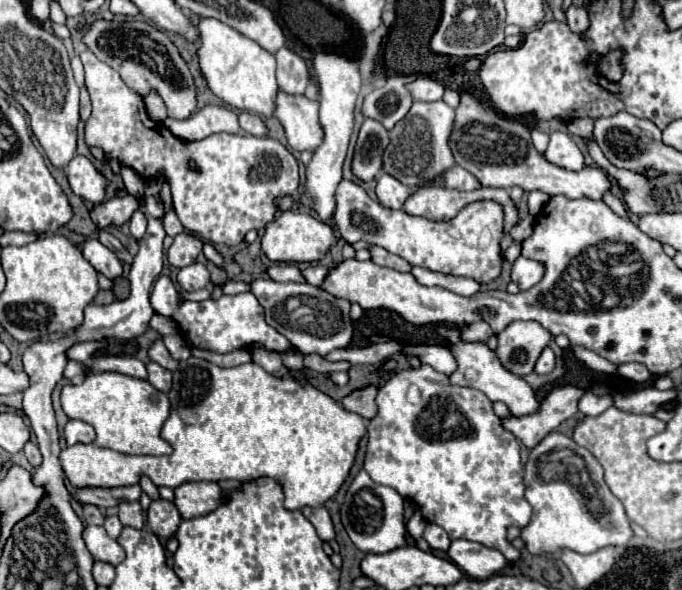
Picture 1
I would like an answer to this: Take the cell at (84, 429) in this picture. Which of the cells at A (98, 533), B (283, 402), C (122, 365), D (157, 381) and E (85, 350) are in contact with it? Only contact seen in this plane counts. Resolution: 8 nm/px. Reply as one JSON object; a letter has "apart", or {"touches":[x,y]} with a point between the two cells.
{"A":"apart","B":{"touches":[80,443]},"C":"apart","D":"apart","E":"apart"}

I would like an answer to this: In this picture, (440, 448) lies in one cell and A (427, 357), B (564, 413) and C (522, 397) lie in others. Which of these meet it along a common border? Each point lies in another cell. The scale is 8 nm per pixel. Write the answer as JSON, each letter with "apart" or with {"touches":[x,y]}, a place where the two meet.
{"A":{"touches":[434,369]},"B":{"touches":[510,432]},"C":{"touches":[470,388]}}

